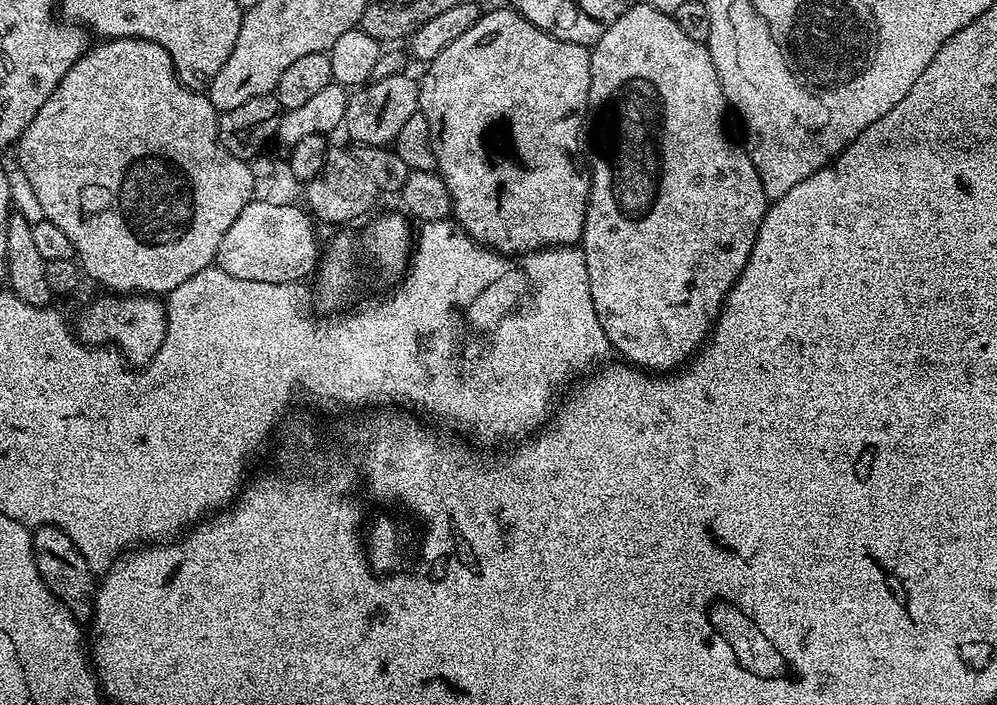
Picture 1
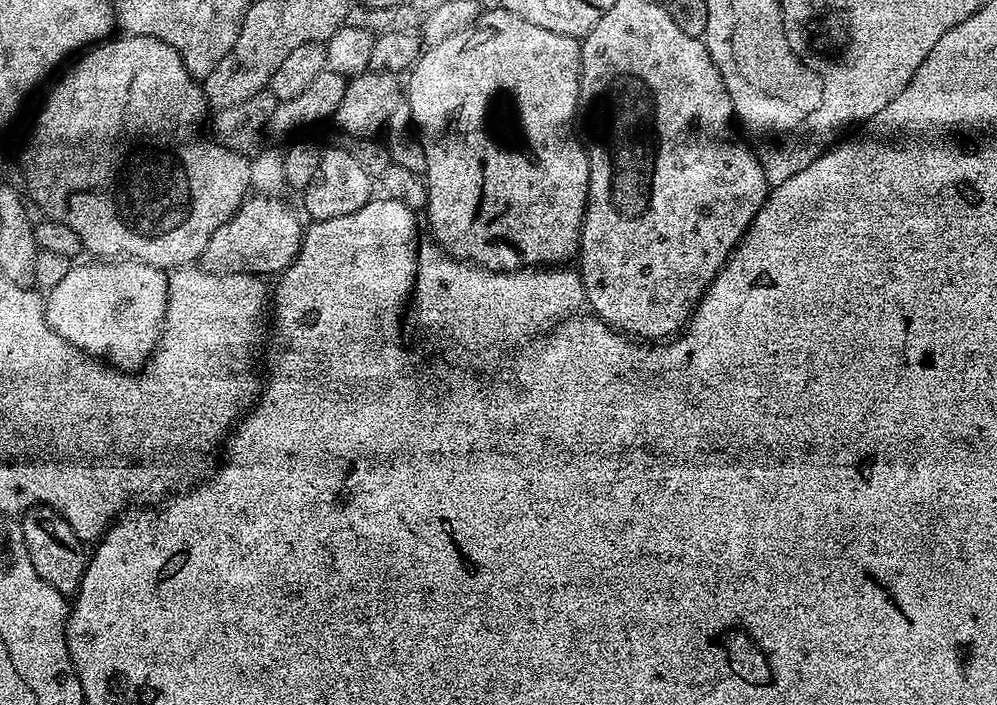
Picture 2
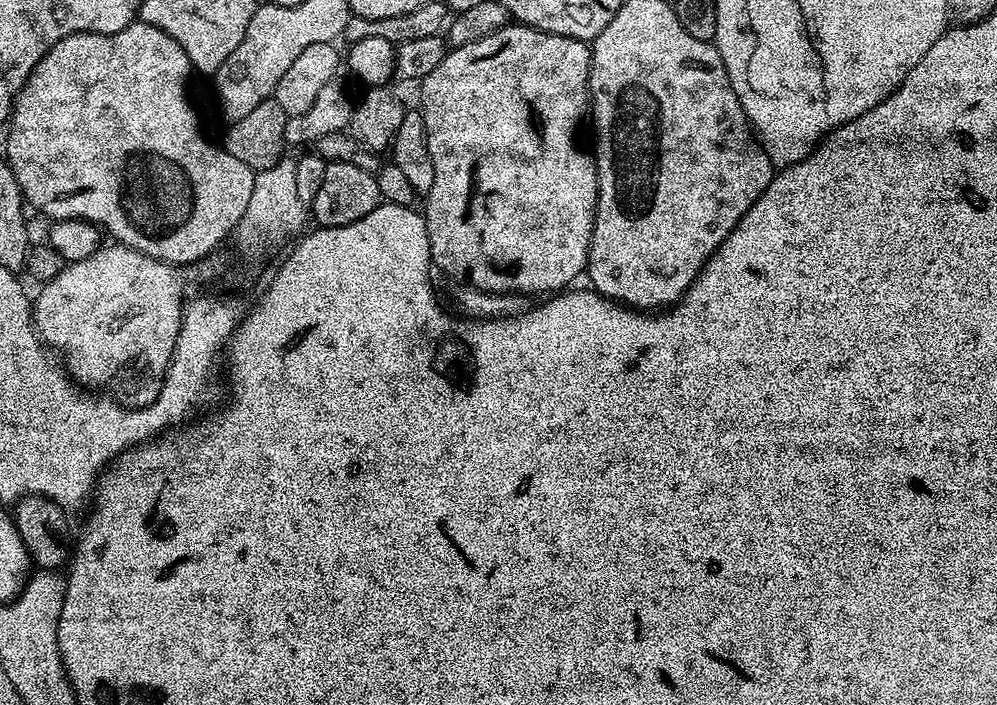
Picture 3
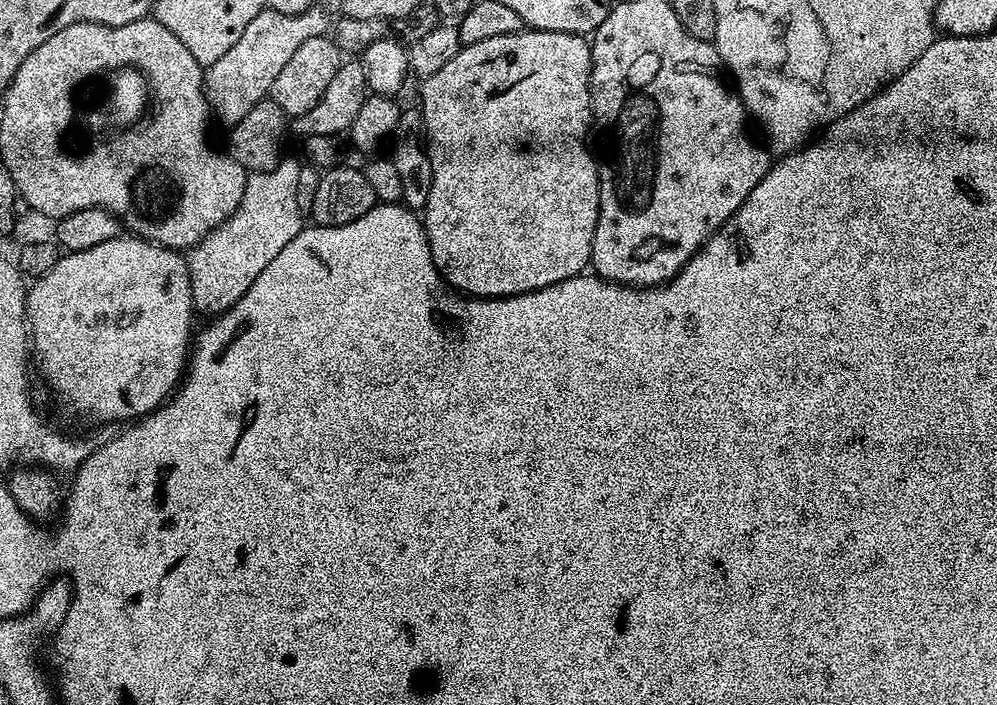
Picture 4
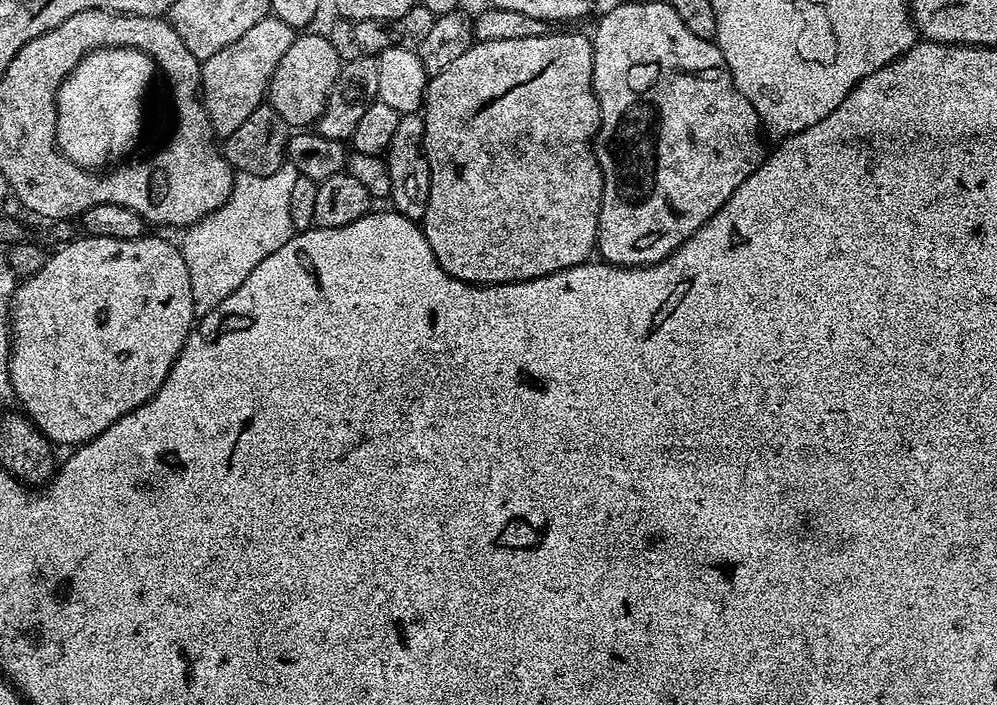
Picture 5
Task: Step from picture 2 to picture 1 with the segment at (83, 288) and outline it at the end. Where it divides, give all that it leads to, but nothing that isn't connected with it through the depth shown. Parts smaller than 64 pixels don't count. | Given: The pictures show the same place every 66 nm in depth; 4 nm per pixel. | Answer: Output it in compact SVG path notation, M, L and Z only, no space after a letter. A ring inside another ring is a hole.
M104 294L80 320L79 339L93 346L115 346L132 366L149 364L164 344L168 325L165 305L151 294Z

